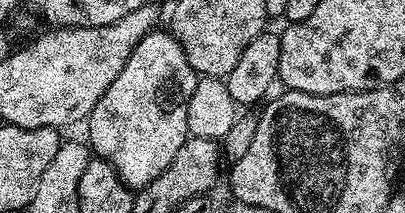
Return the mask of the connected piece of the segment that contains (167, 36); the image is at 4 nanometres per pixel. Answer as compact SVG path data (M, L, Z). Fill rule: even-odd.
M161 33L143 36L123 72L115 76L87 119L92 153L109 162L134 192L158 178L190 137L188 105L199 76L187 64L187 56L172 33Z

